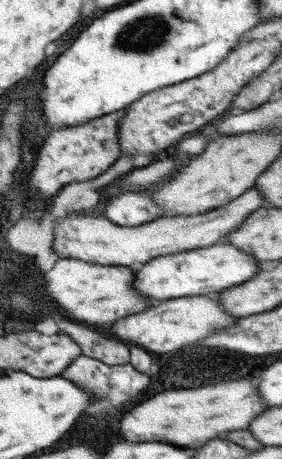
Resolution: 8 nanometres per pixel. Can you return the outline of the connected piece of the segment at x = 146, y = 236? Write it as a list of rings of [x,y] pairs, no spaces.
[[[247,190],[243,198],[229,202],[221,208],[193,214],[193,216],[165,216],[139,226],[121,226],[111,219],[89,211],[73,211],[53,221],[53,250],[59,258],[79,258],[99,265],[136,267],[143,266],[155,257],[163,257],[187,250],[213,246],[222,242],[229,231],[239,227],[251,210],[263,206],[263,198],[257,190]]]

